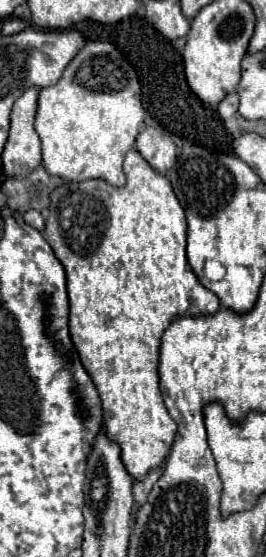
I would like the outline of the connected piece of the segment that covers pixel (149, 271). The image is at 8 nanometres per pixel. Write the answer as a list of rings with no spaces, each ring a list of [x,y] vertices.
[[[136,150],[126,154],[124,172],[126,186],[122,188],[98,178],[62,184],[52,190],[44,232],[56,258],[66,268],[70,338],[100,394],[108,438],[120,444],[122,462],[130,476],[142,480],[148,470],[158,468],[166,460],[178,430],[158,388],[158,348],[162,332],[178,316],[214,314],[220,308],[220,300],[198,280],[188,264],[186,214],[174,196],[168,178],[152,170]]]

